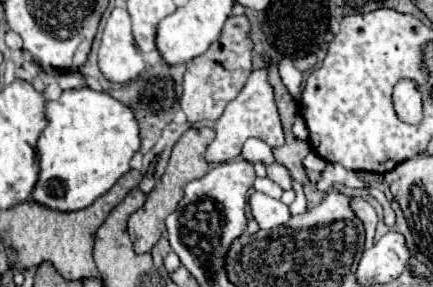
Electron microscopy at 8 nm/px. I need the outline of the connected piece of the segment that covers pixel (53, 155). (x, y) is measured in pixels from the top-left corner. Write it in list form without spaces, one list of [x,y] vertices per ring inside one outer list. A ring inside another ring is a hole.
[[[89,86],[65,90],[57,100],[47,102],[47,128],[41,132],[37,148],[39,148],[39,180],[37,188],[33,188],[33,200],[39,204],[45,204],[53,210],[81,210],[93,204],[99,196],[103,196],[111,186],[129,172],[129,162],[133,154],[141,148],[141,132],[139,124],[135,120],[135,114],[129,106],[115,100],[107,92],[97,92]]]

